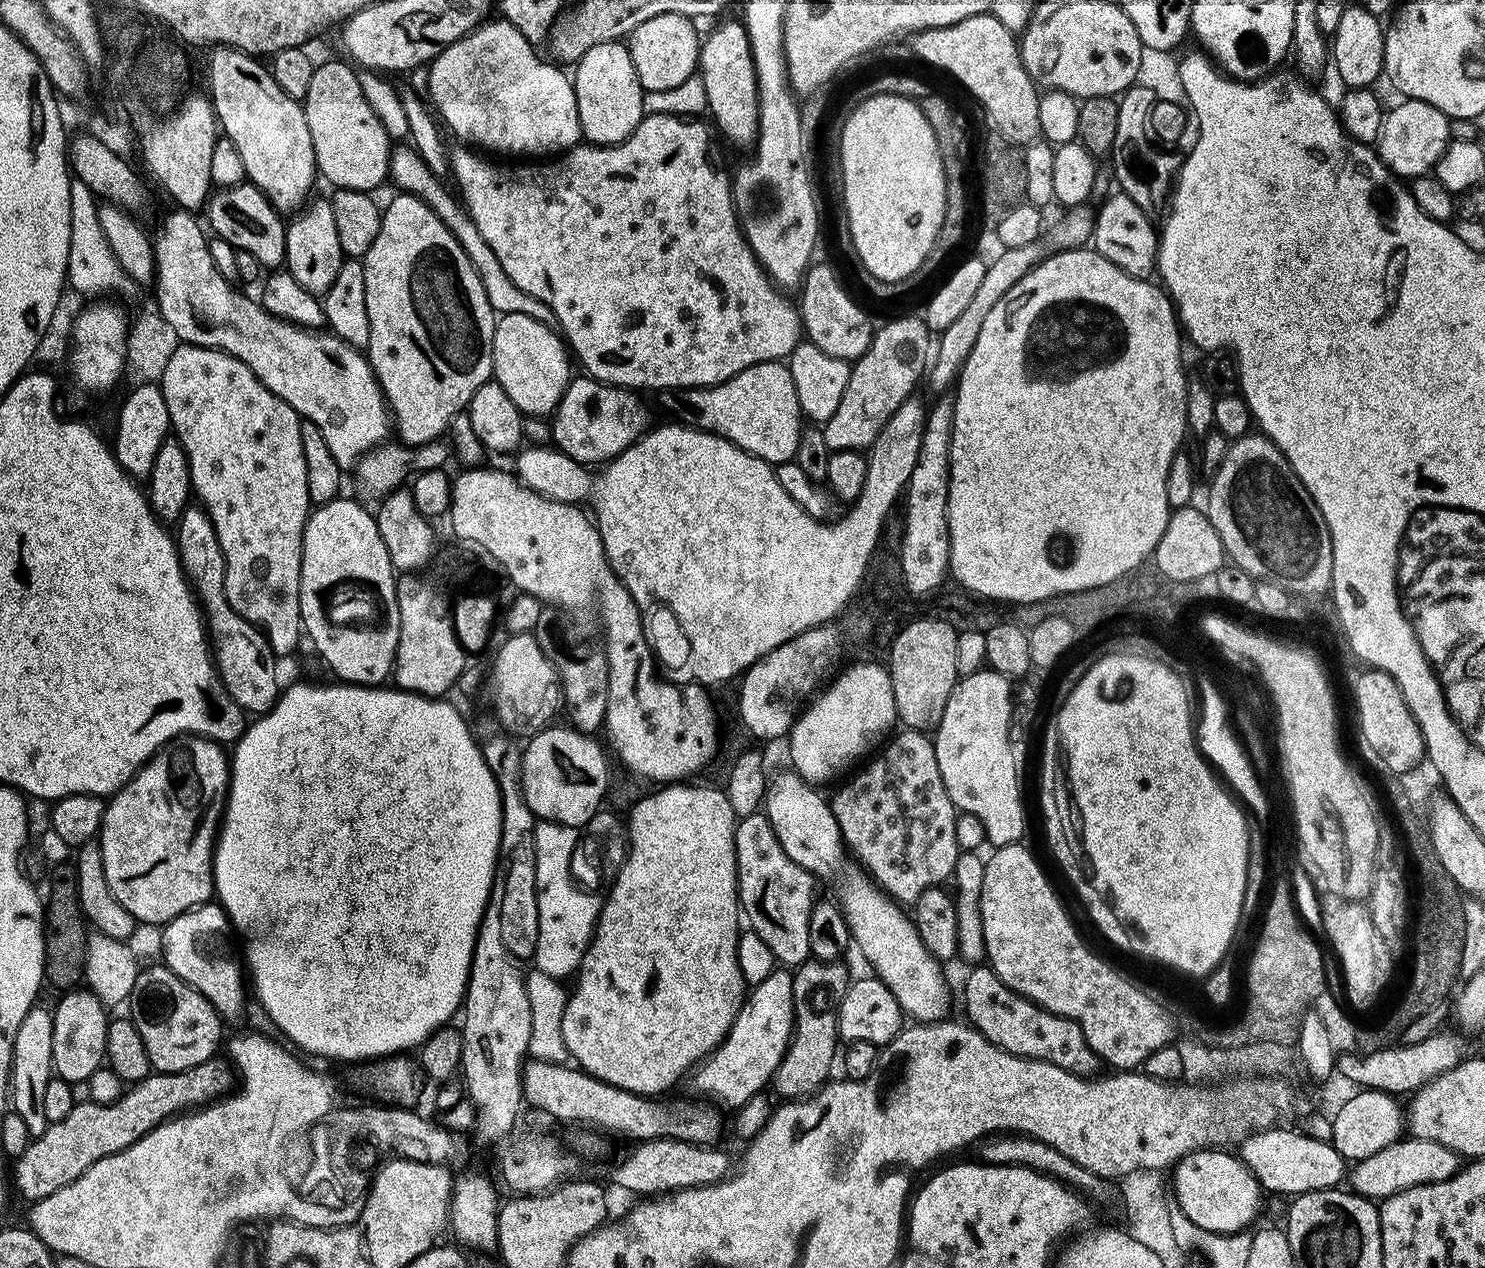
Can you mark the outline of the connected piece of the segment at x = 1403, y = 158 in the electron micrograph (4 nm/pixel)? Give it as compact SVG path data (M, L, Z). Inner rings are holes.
M1409 98L1385 113L1376 143L1377 155L1401 179L1429 175L1451 143L1450 121L1438 107Z

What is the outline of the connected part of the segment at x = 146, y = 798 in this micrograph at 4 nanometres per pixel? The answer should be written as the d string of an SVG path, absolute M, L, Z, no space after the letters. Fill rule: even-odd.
M177 736L169 744L163 744L147 762L139 768L132 780L124 785L115 796L107 801L104 809L104 821L100 827L98 843L102 850L102 862L106 866L106 882L110 882L110 894L130 910L130 914L141 925L157 924L163 926L178 918L178 914L188 912L199 904L209 903L214 896L214 849L218 839L218 829L222 823L224 805L228 803L228 785L230 783L230 760L225 749L217 741L204 736Z

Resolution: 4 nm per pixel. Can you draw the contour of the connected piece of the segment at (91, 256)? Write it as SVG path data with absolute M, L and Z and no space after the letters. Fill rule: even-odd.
M73 179L70 186L70 214L72 215L72 233L70 234L70 254L68 255L68 278L67 283L72 284L80 292L92 296L88 298L100 298L103 292L120 292L126 284L126 277L121 271L119 262L111 252L111 246L107 244L106 234L103 233L102 226L98 222L97 197L93 196L92 191L86 186L86 182Z

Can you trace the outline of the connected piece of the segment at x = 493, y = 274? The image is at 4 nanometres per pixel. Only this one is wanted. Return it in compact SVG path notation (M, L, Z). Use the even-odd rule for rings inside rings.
M411 146L393 147L392 156L388 160L388 174L391 183L396 183L400 187L397 189L401 193L416 196L422 202L426 202L426 206L430 206L430 210L434 210L434 214L438 214L438 218L442 218L445 226L456 235L462 250L466 250L466 258L470 258L474 270L478 270L478 278L482 278L482 286L486 290L486 298L490 301L493 312L526 314L538 322L547 324L553 330L559 329L558 318L554 314L554 310L550 310L550 306L546 306L546 302L542 302L531 296L526 290L514 286L514 278L510 278L510 274L506 274L506 270L502 270L502 262L498 262L498 254L494 254L494 250L490 250L490 242L486 242L486 238L482 238L478 226L468 216L468 209L453 193L453 197L448 193L448 188L444 185L445 181L432 173L430 166L426 166L426 162L422 162L422 158L417 154L415 148Z

